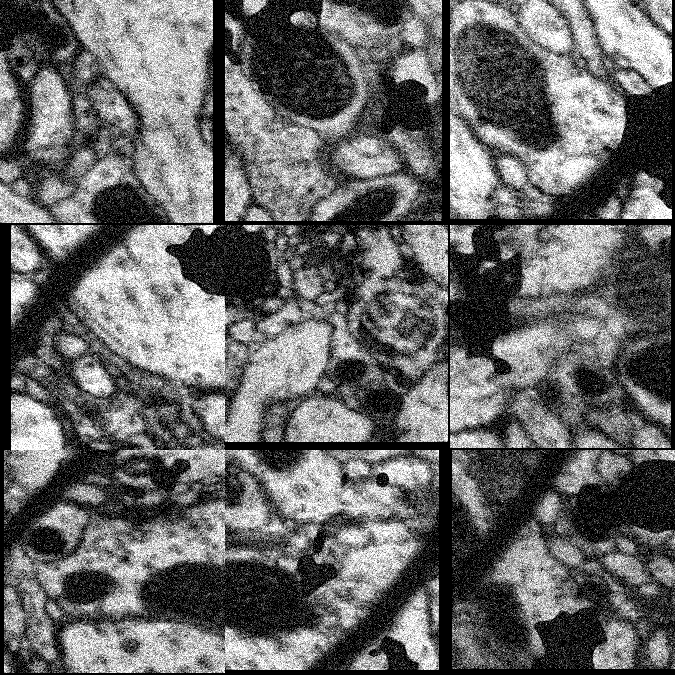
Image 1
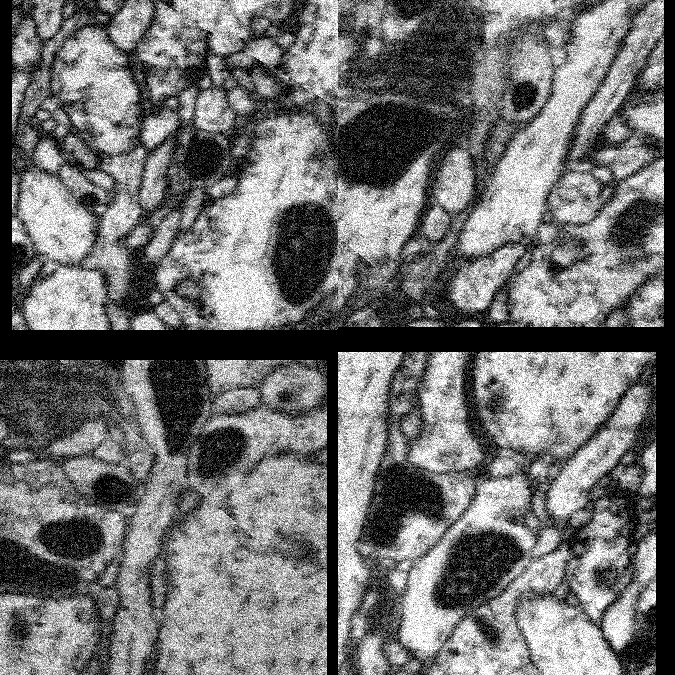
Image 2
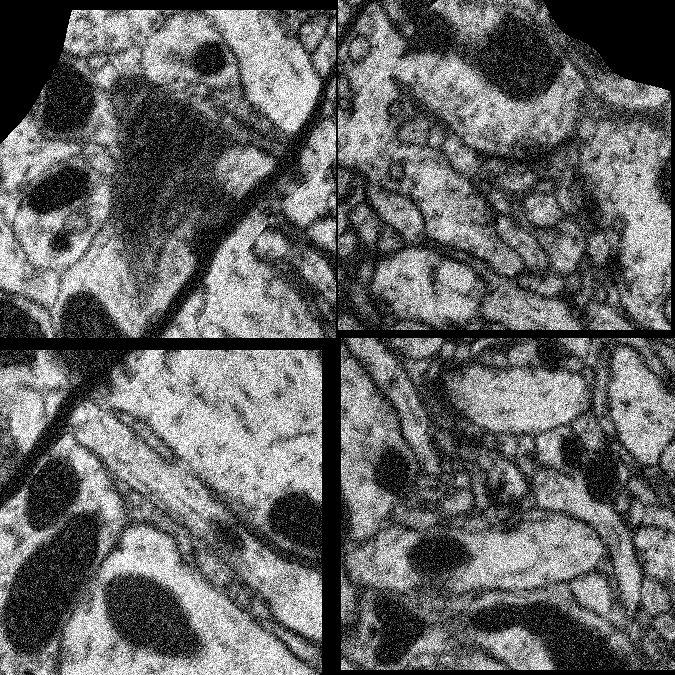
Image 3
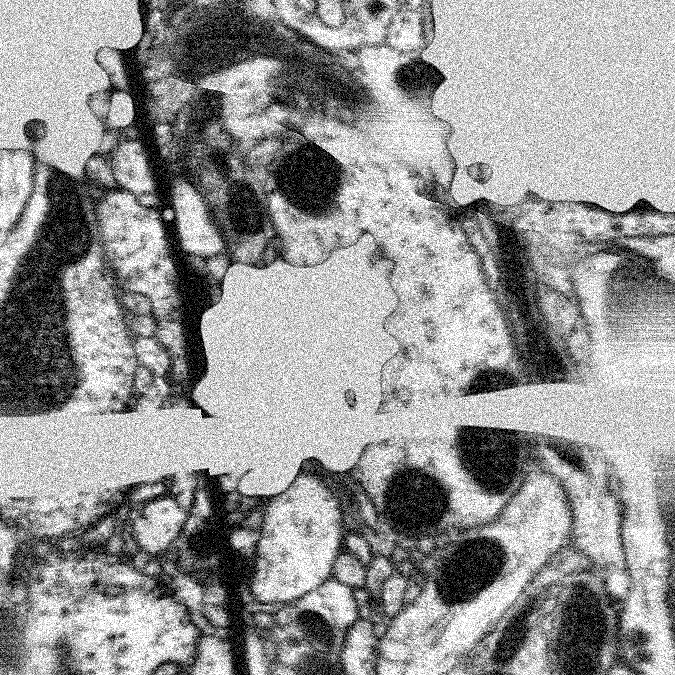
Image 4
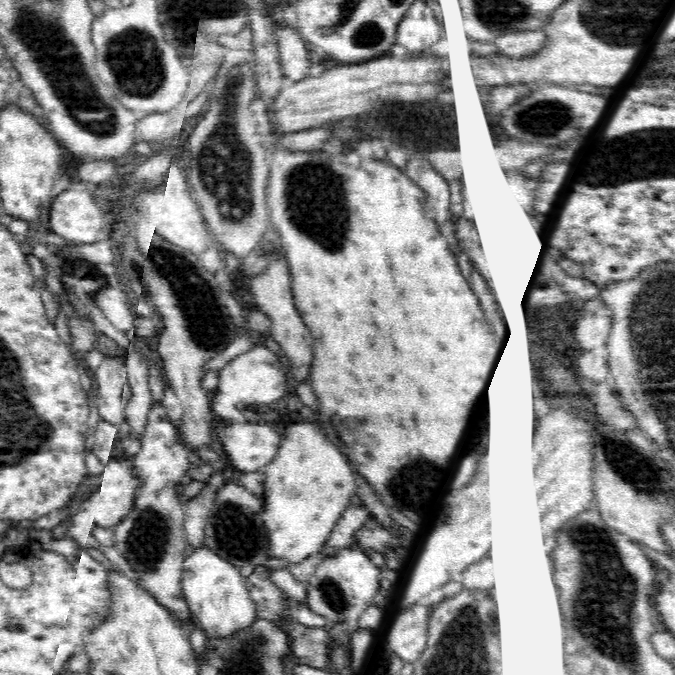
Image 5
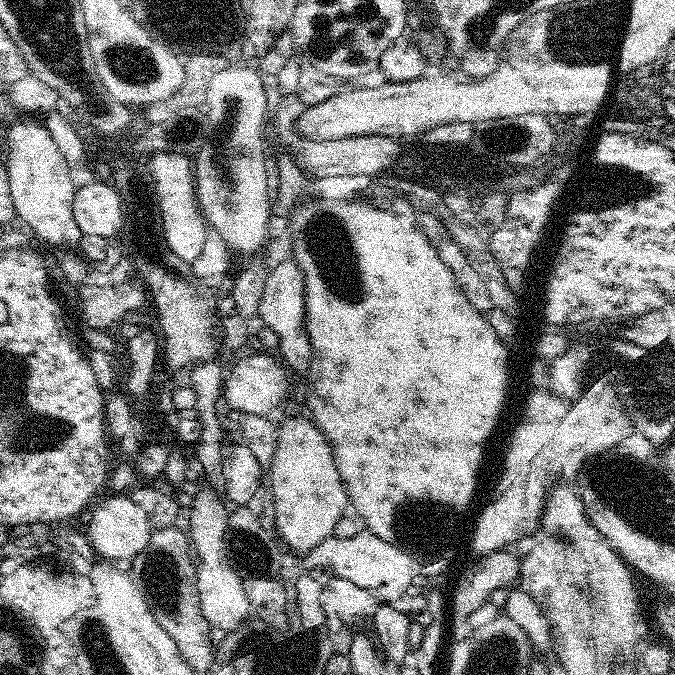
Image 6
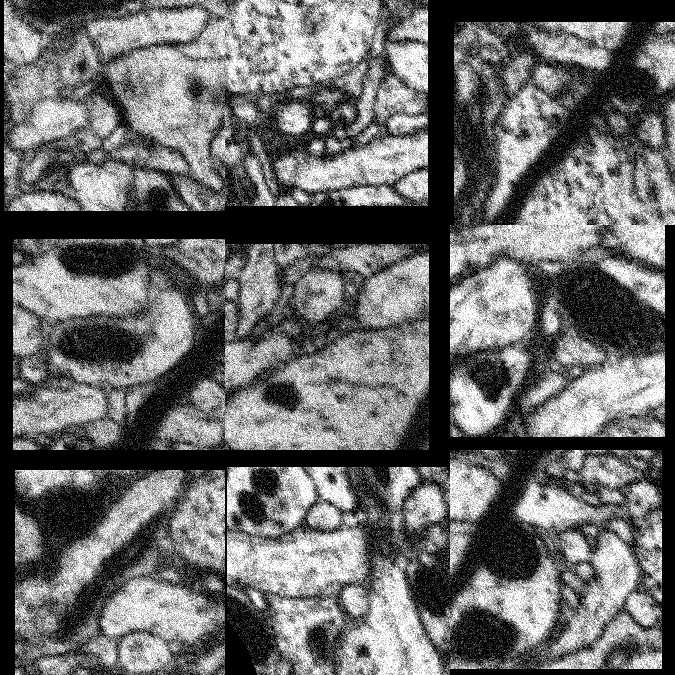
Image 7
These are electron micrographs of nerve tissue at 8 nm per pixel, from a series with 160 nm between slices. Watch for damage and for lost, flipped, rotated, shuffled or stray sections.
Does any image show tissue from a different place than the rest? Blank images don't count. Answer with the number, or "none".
none

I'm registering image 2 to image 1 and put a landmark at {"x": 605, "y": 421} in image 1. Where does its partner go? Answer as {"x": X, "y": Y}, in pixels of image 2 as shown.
{"x": 506, "y": 156}

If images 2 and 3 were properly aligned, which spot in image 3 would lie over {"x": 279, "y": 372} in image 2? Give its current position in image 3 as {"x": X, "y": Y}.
{"x": 29, "y": 239}

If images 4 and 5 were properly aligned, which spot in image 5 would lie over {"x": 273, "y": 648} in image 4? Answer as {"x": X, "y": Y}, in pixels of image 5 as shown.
{"x": 279, "y": 623}

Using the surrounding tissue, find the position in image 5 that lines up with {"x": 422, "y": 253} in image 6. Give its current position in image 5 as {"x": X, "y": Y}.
{"x": 407, "y": 225}

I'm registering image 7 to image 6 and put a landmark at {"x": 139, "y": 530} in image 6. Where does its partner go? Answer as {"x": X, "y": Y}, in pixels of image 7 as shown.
{"x": 420, "y": 82}

